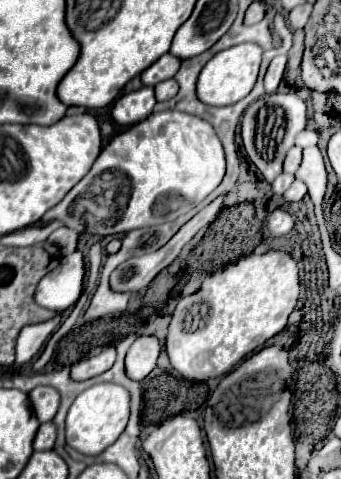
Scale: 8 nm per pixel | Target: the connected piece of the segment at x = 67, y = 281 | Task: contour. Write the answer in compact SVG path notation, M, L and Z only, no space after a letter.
M80 250L64 256L60 264L38 282L34 292L36 304L52 312L72 308L82 296L84 274L84 254Z

